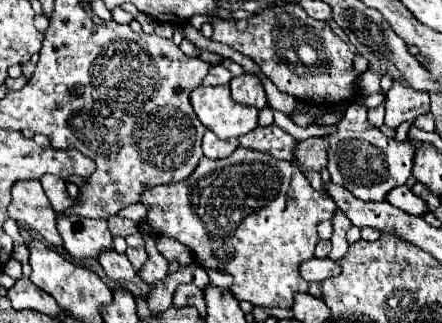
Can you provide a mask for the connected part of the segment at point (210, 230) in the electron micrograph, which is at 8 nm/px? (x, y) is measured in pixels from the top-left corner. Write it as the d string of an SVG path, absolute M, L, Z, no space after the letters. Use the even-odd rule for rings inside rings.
M237 147L225 159L203 157L183 183L151 187L143 191L141 203L149 207L145 223L157 235L169 235L187 245L199 265L233 275L233 295L259 307L293 307L293 295L309 289L309 283L299 273L299 265L315 255L319 243L317 225L331 221L333 213L337 213L335 201L315 191L295 163L247 147Z

